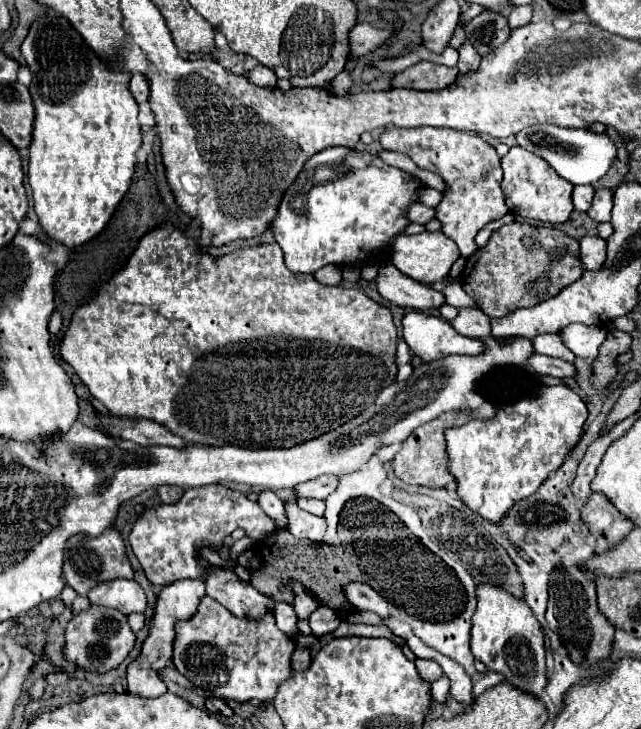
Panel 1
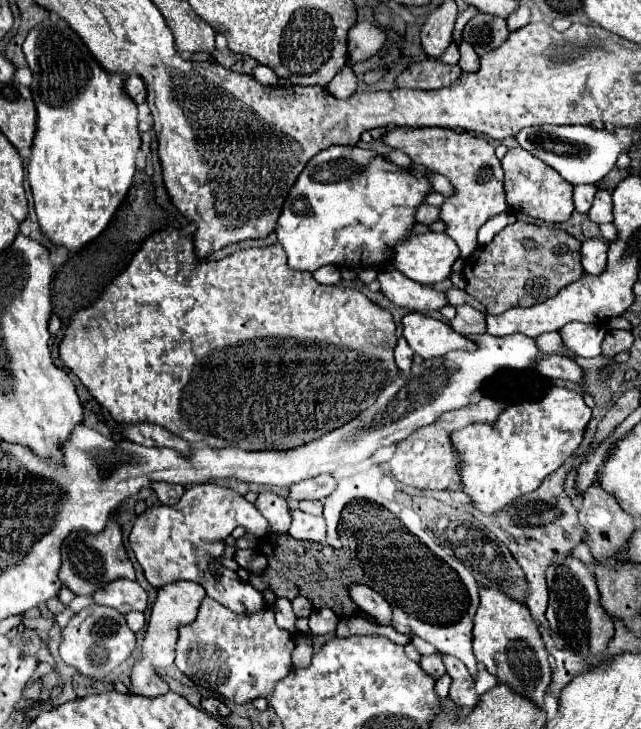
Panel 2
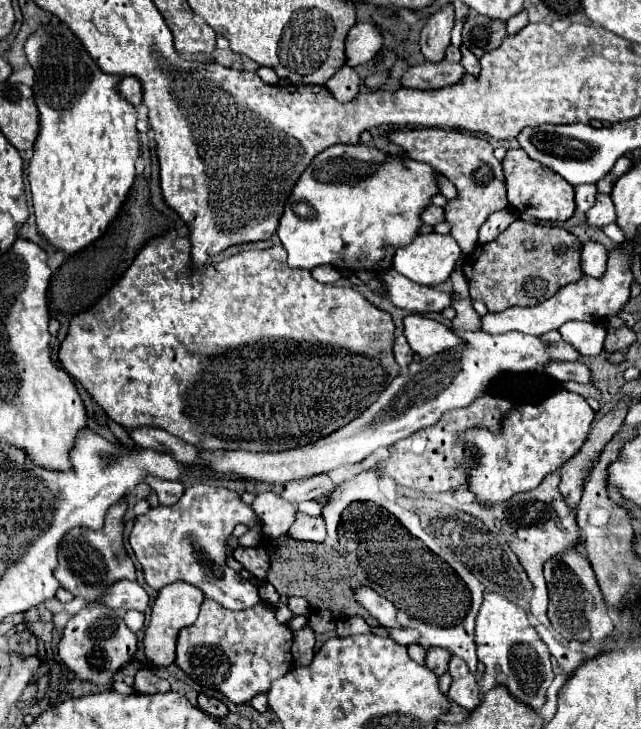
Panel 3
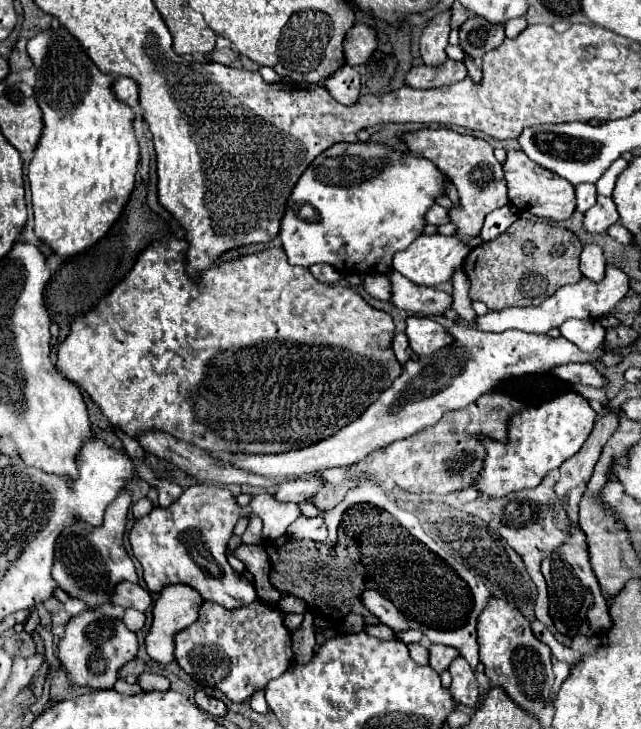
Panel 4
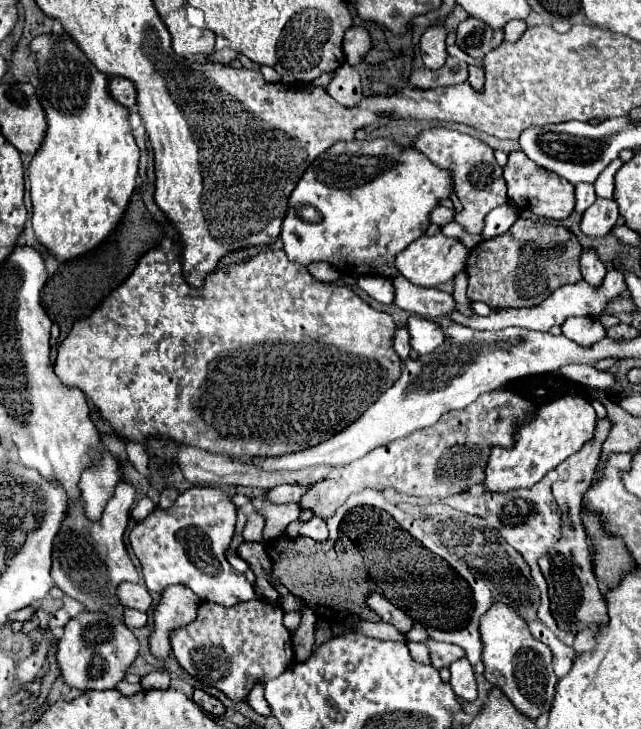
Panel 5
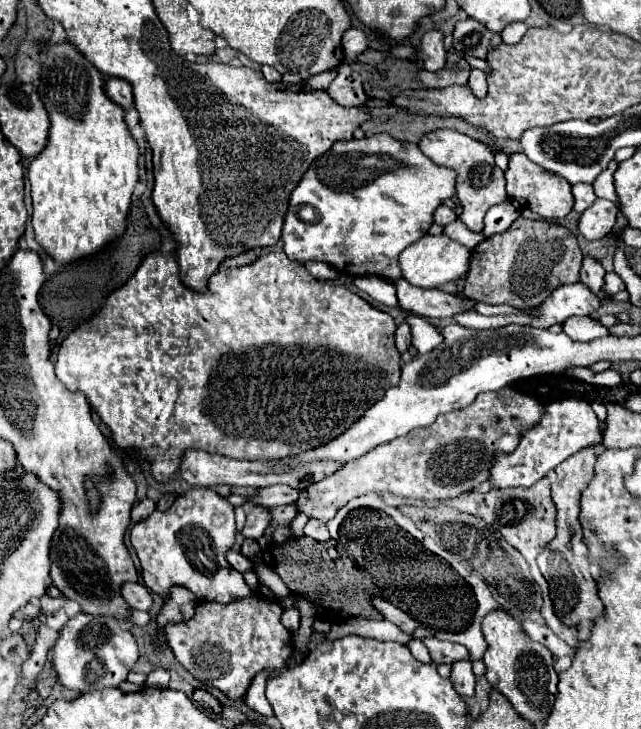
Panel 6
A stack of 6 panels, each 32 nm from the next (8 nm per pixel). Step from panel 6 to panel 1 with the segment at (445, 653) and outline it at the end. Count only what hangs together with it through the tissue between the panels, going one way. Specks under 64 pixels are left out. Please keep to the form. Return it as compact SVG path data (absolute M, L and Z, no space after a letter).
M416 660L416 670L418 670L418 676L426 682L434 682L442 676L442 668L434 662L434 660Z

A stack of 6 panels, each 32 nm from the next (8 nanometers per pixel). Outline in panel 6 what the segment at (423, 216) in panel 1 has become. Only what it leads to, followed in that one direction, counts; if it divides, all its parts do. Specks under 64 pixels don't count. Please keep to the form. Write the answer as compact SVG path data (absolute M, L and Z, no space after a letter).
M438 206L438 208L436 208L436 212L434 212L434 222L436 222L436 224L446 226L446 224L450 224L450 222L454 222L454 220L456 220L456 212L454 212L454 210L450 210L450 208L446 208L446 206Z

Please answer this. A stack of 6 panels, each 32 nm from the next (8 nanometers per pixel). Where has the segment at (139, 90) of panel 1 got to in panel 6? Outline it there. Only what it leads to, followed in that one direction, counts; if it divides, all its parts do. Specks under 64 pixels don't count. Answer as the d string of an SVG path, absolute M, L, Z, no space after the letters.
M108 78L106 80L106 94L120 106L132 108L134 106L134 92L128 84L128 80L118 80L118 78Z

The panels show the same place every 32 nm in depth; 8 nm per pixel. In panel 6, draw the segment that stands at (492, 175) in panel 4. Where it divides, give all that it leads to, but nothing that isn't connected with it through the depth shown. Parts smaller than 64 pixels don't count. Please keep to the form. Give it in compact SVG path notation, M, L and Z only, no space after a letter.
M440 128L440 130L432 130L432 132L426 132L420 142L418 142L420 150L426 152L426 156L430 160L434 160L434 164L438 166L446 166L446 168L452 168L456 172L456 196L462 204L462 214L458 216L458 220L462 224L468 226L468 230L472 232L482 232L484 228L484 214L504 202L508 196L506 196L506 182L504 182L504 172L496 166L494 162L494 154L492 150L466 136L466 134L460 134L456 130L448 130L448 128Z

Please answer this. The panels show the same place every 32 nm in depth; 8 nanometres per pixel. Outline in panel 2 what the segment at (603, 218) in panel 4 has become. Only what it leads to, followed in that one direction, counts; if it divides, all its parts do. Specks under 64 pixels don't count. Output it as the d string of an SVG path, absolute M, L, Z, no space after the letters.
M598 190L594 204L588 212L588 218L596 224L612 222L612 194L608 190Z

